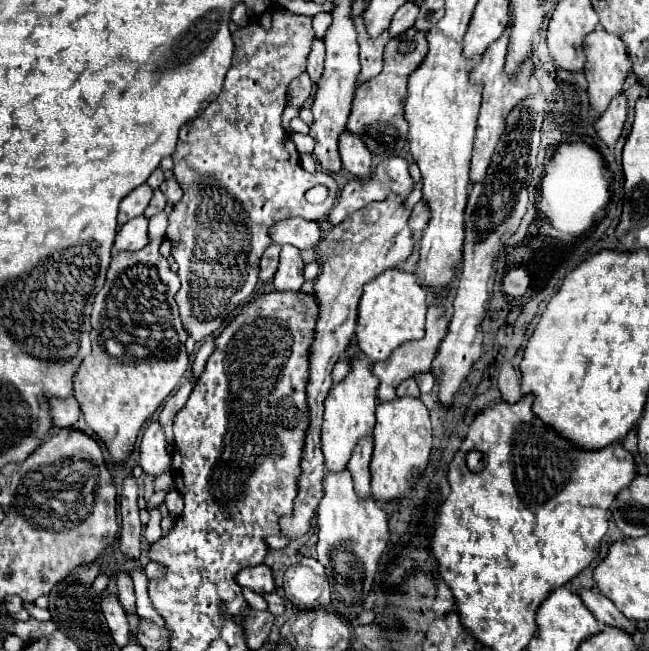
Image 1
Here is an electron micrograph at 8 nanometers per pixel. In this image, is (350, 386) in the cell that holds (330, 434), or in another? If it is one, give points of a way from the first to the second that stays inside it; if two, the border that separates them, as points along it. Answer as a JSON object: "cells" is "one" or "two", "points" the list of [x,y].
{"cells":"one","points":[[344,429]]}

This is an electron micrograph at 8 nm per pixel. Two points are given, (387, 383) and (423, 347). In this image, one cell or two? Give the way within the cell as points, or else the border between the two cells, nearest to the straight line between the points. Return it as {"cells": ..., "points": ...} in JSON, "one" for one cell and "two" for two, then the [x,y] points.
{"cells":"one","points":[[403,366]]}

